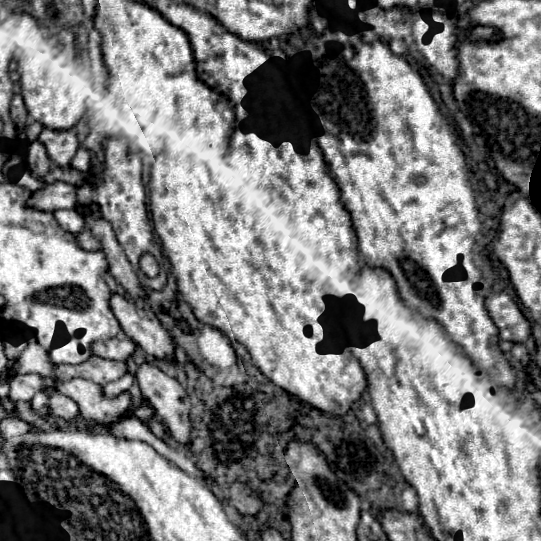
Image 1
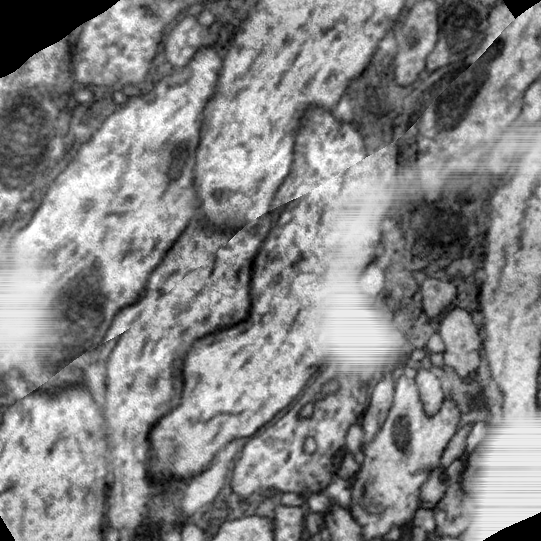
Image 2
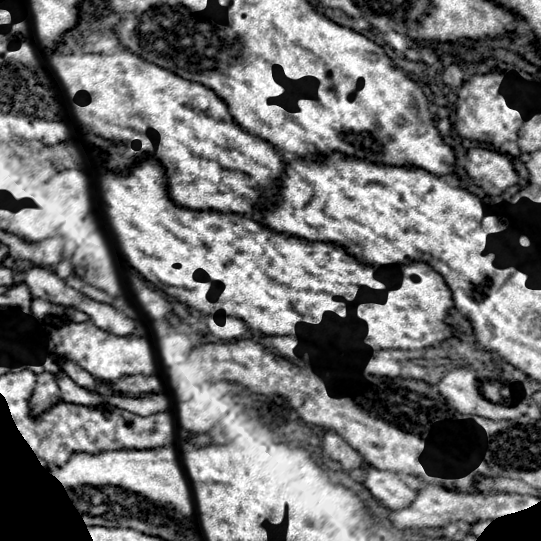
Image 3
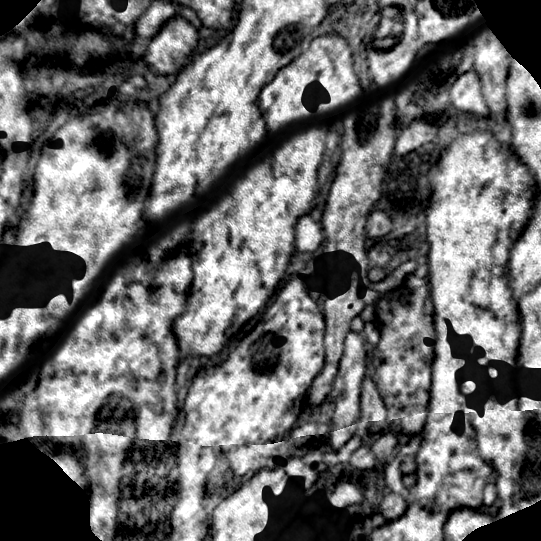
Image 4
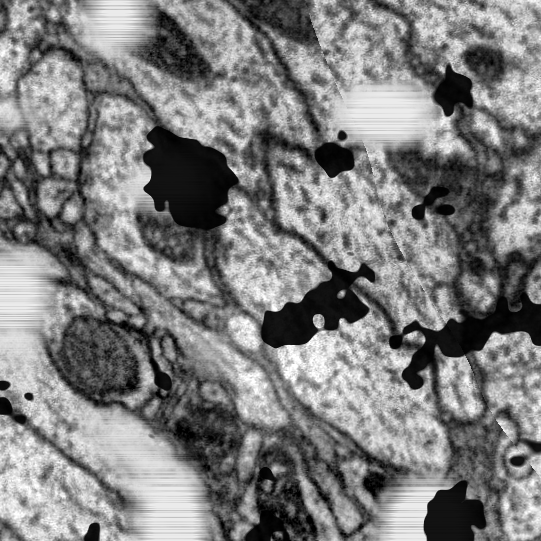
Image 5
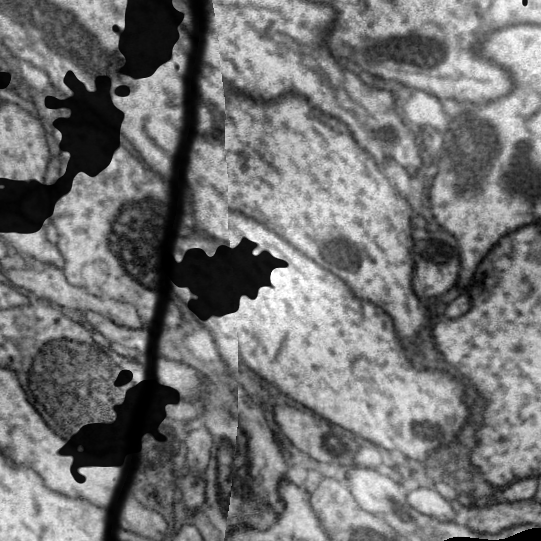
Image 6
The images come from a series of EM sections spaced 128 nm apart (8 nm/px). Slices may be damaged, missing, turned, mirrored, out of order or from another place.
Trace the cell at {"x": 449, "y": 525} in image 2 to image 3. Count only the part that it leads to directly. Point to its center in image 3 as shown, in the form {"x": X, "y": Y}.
{"x": 47, "y": 393}

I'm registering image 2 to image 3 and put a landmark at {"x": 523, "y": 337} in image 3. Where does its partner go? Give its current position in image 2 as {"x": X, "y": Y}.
{"x": 354, "y": 18}

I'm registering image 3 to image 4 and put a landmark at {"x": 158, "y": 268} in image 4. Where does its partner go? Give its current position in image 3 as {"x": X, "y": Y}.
{"x": 201, "y": 178}

